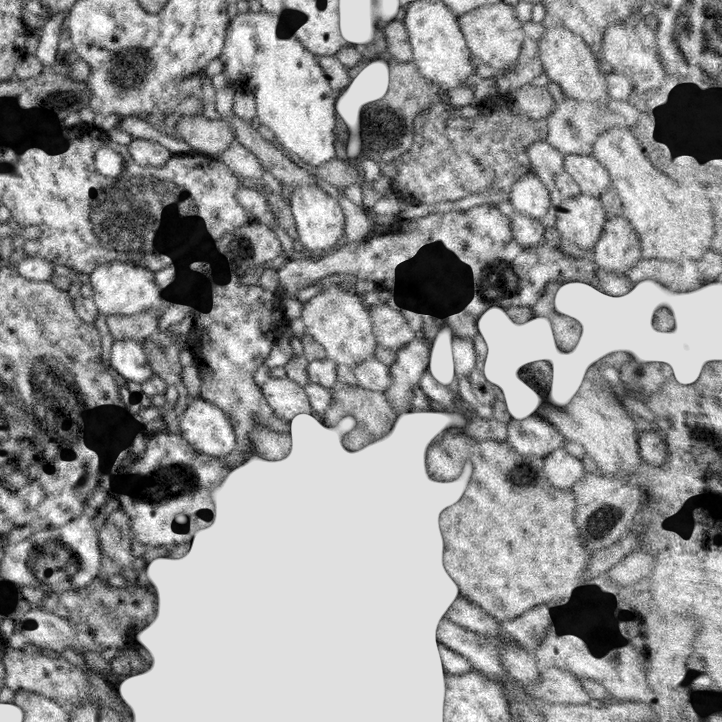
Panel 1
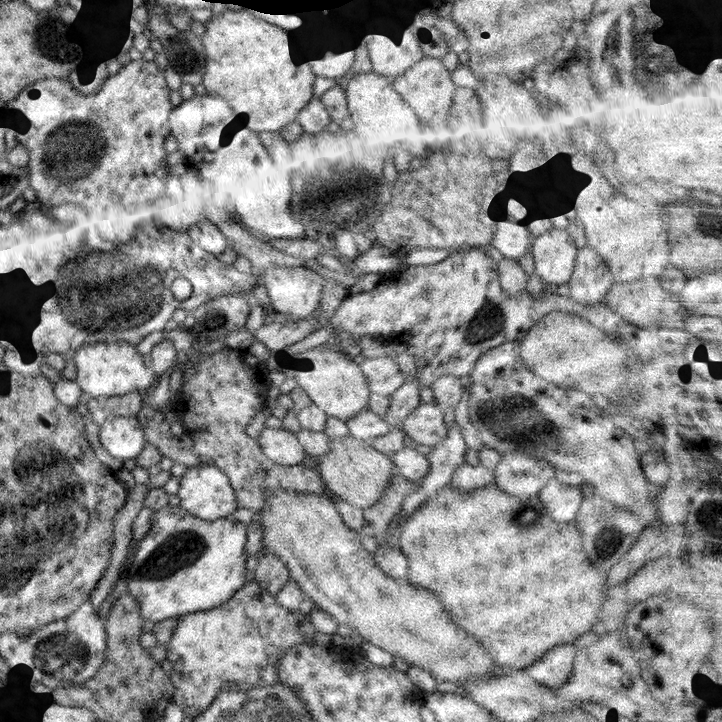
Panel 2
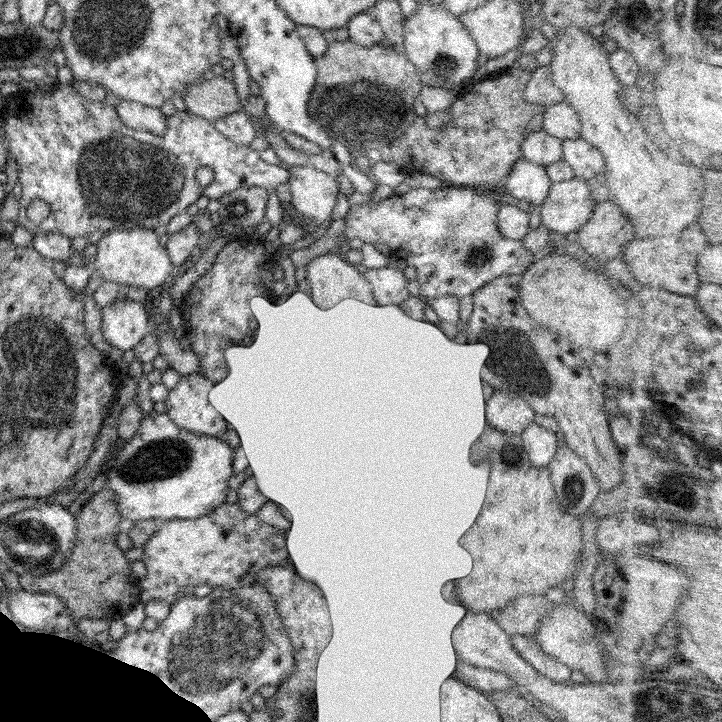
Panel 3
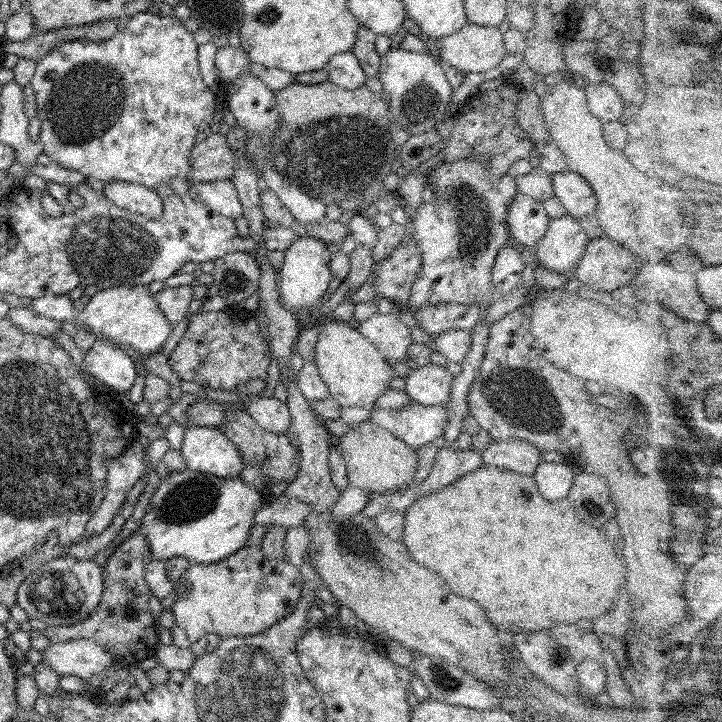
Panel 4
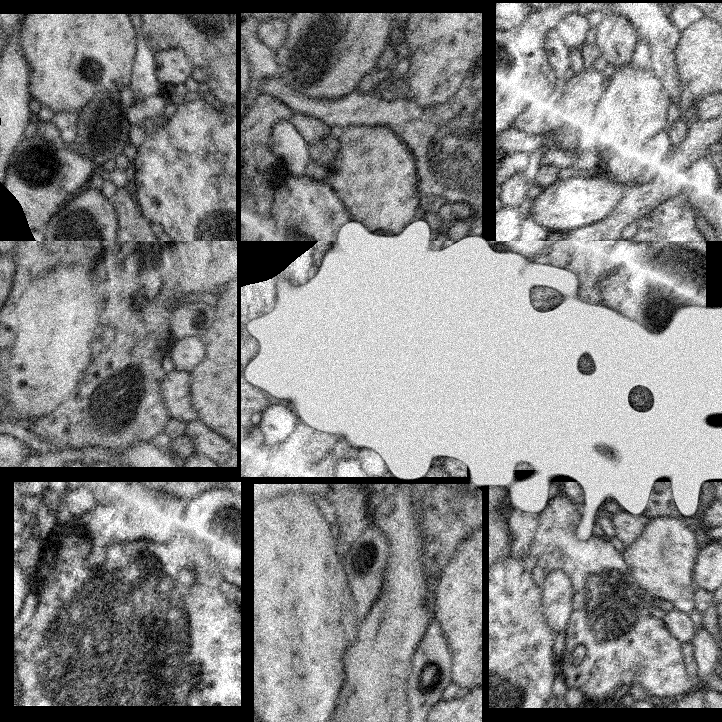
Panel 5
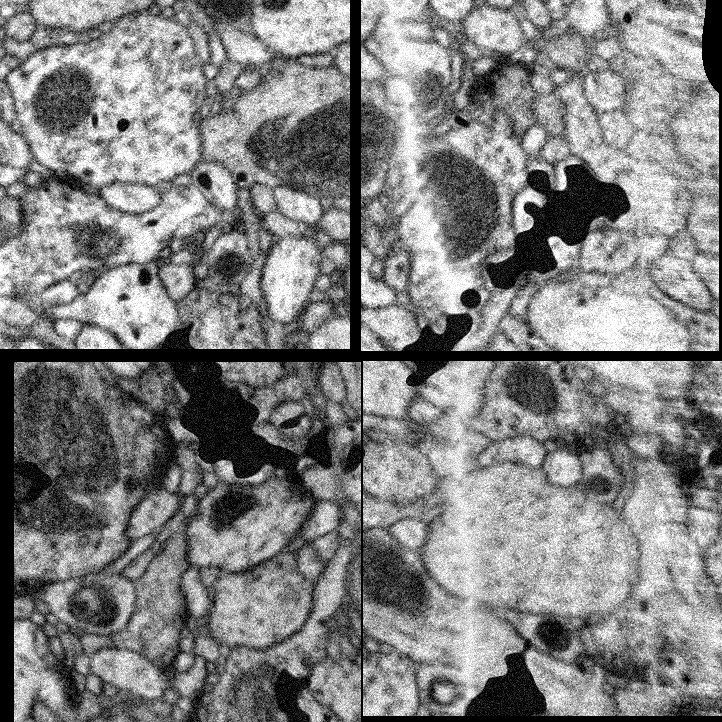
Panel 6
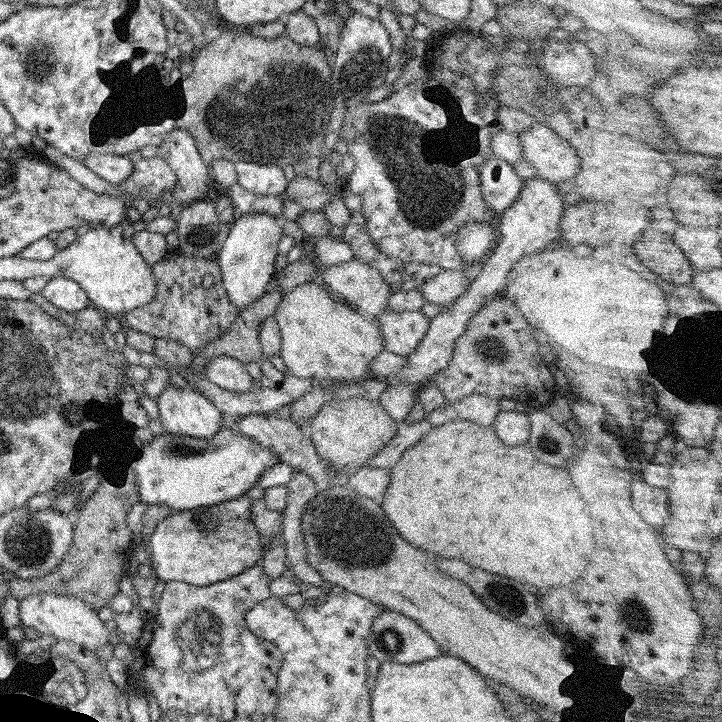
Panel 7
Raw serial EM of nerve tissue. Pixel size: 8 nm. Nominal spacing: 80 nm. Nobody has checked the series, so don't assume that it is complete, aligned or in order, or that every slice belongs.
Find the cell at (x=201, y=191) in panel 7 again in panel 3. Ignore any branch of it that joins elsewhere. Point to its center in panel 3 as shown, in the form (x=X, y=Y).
(x=237, y=127)

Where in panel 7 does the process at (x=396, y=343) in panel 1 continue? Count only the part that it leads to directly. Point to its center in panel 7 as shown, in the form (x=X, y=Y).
(x=361, y=284)

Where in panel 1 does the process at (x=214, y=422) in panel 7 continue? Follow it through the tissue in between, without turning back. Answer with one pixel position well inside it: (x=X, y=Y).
(x=204, y=426)

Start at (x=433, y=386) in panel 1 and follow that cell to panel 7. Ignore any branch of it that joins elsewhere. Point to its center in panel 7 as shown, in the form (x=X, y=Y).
(x=403, y=329)

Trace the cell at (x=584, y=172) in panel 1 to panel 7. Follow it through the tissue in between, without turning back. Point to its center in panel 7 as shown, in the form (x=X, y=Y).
(x=556, y=160)

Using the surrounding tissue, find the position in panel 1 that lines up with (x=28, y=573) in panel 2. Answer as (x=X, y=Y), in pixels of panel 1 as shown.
(x=32, y=476)

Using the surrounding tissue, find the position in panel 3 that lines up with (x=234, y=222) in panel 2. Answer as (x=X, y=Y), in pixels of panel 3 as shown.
(x=258, y=111)

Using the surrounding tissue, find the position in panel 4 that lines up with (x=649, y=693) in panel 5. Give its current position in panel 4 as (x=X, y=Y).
(x=7, y=253)

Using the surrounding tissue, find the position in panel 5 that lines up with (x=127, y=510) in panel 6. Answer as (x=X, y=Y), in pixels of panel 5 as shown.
(x=134, y=540)

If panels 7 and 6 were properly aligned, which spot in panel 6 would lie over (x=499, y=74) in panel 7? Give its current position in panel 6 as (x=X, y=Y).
(x=549, y=108)

